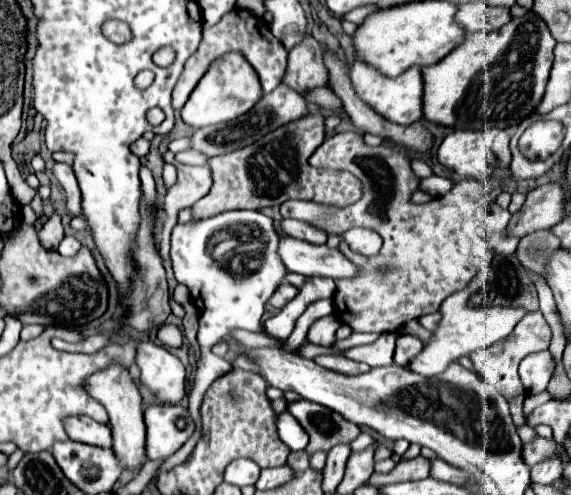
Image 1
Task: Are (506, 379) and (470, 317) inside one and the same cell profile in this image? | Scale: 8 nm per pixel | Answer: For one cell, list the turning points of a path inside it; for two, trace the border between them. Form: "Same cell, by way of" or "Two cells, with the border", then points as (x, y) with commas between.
Two cells, with the border (469, 357), (477, 350), (488, 348), (497, 342), (507, 339), (528, 311)

